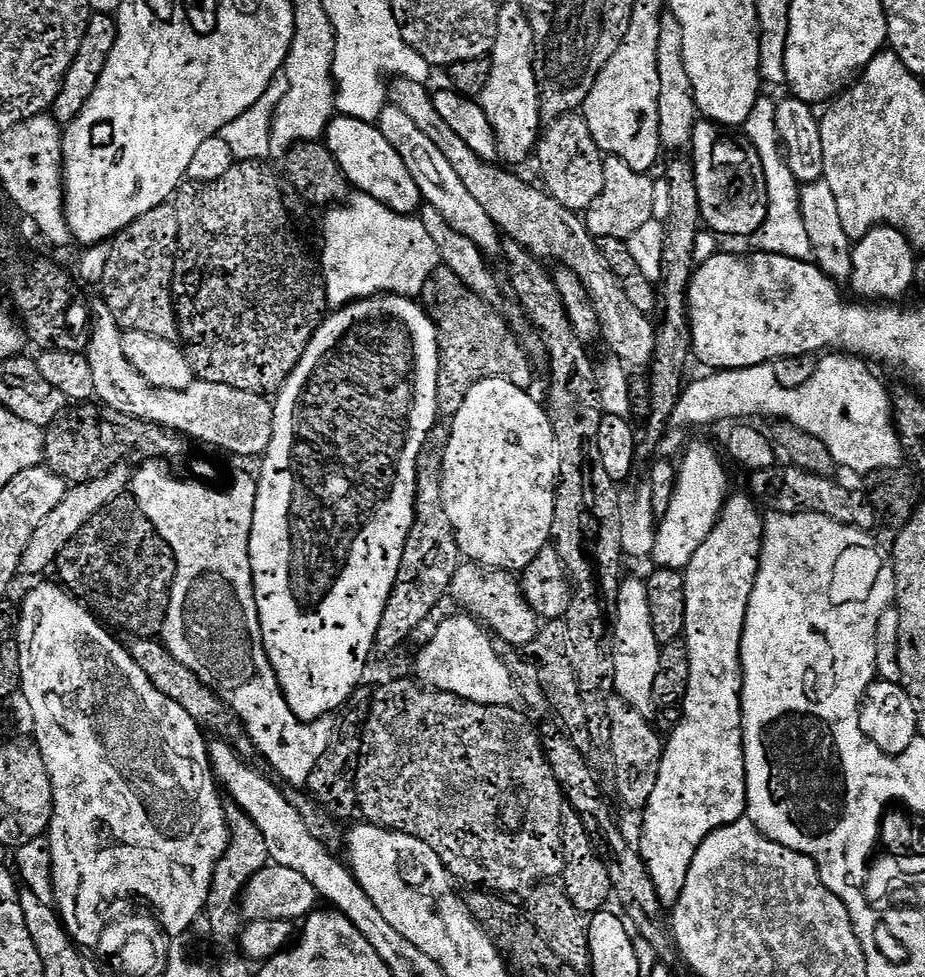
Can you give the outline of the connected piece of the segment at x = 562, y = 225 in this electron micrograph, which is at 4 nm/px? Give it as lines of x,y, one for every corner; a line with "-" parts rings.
396,78
389,83
387,103
404,111
414,121
414,126
418,126
418,130
422,130
422,134
426,134
426,138
430,138
438,150
442,150
446,162
450,162
450,167
458,173
462,186
470,190
478,206
490,214
492,221
507,239
521,244
541,262
557,260
555,263
559,267
574,270
592,299
603,343
608,343
608,352
625,365
636,367
633,369
647,369
654,354
655,323
649,313
636,309
630,303
630,298
626,298
626,290
622,290
618,278
614,278
606,258
602,258
597,237
589,232
587,223
577,213
566,210
566,206
559,204
547,191
539,187
531,188
526,181
519,180
512,173
515,171
483,161
474,154
438,114
432,97
433,93
425,85

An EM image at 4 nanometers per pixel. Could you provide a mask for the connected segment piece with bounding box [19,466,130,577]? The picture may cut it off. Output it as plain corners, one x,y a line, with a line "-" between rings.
117,466
103,473
99,478
93,478
82,484
72,484
68,493
42,518
38,530
34,530
34,538
30,538
30,546
26,546
26,551
22,553
22,562
20,563
19,575
23,576
40,576
47,568
51,569
56,560
60,557
61,550
82,530
82,526
102,506
114,502
114,498
125,495
130,488
130,472
124,469
124,466

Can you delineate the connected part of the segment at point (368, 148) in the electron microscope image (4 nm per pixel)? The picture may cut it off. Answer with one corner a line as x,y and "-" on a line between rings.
333,115
326,133
328,150
335,158
340,173
348,179
349,185
357,193
374,198
403,216
419,213
422,197
418,190
418,182
406,170
406,162
402,162
398,150
386,142
376,124
367,124
349,116

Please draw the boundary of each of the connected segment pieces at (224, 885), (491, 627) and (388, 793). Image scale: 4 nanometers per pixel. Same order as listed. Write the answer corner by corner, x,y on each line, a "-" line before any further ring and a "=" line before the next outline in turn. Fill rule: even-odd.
225,803
224,817
228,823
228,845
222,858
218,858
218,862
214,866
206,920
208,916
208,928
218,943
235,945
242,931
240,895
250,882
250,878
254,878
254,874
258,874
258,870
262,870
270,861
266,850
266,838
262,838
262,830
258,830
258,826
254,826
251,818
237,804
=
461,563
454,574
450,589
451,599
461,604
467,615
475,618
485,629
506,642
523,646
538,635
542,621
526,602
521,581
513,573
500,568
485,568
482,564
=
415,679
409,680
392,680
389,684
384,684
380,689
375,689
372,692
372,705
370,706
370,714
364,721
364,745
360,751
360,765
356,771
356,802
358,805
358,812
367,823
379,824
385,828
392,829
393,832
405,832
414,838
418,838
422,842
426,842
426,846
430,846
430,850
434,850
434,854
438,854
438,858
444,863
445,868
457,881
465,880
466,883
472,884
468,886
475,886
480,890
487,890
497,894
512,894
508,892
524,892
536,887
538,884
555,881
557,878
564,875
564,847
562,846
562,834
560,827
562,826
562,810
566,806
564,793
560,790
560,783
554,778
554,770
550,770
550,762
544,753
544,746
542,743
541,733
536,733
532,729
532,724
523,716
525,713
516,706
494,706
493,704
479,704
478,702
470,702
466,698
458,698
449,692
437,692
434,688
425,688
421,686

